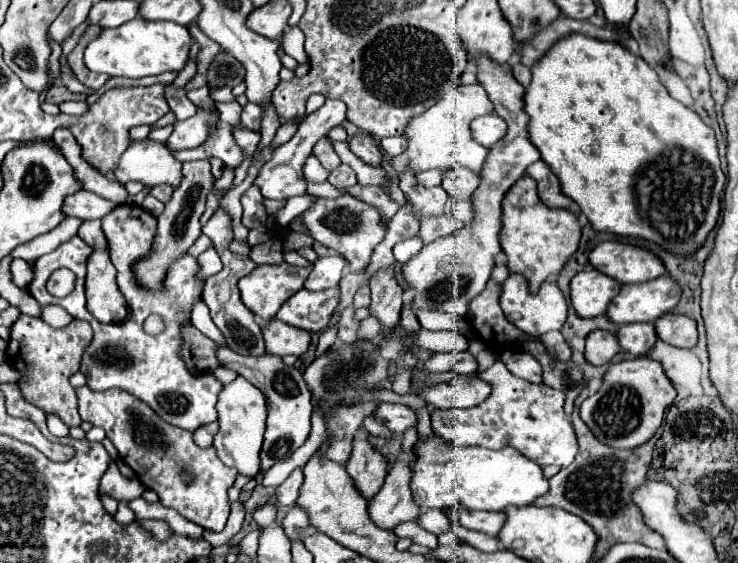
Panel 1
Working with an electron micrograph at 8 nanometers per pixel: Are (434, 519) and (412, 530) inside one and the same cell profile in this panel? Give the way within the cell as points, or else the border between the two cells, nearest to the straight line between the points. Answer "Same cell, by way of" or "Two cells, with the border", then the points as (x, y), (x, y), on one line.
Two cells, with the border (415, 521), (416, 524), (418, 524), (420, 528), (426, 530), (426, 532), (431, 532), (432, 534), (438, 536)

